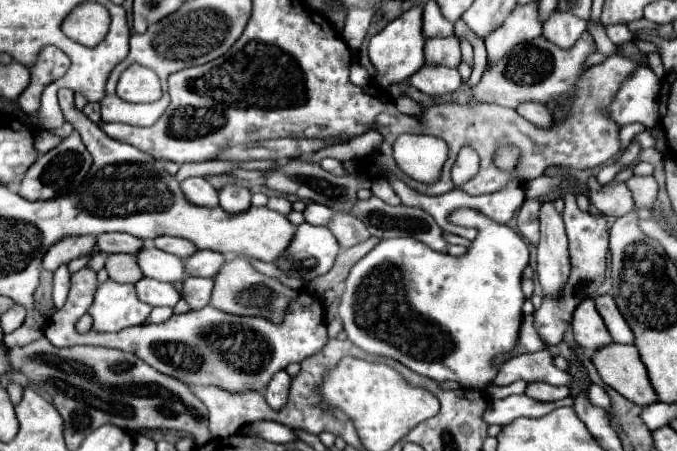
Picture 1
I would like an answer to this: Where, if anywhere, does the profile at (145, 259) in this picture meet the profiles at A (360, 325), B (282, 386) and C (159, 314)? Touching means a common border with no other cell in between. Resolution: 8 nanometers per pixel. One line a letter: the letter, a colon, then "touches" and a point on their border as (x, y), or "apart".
A: apart
B: apart
C: apart

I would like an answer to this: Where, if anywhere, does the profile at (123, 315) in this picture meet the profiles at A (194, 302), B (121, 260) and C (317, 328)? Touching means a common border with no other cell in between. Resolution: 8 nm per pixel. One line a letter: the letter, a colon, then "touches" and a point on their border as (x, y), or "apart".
A: apart
B: touches (120, 282)
C: touches (119, 330)

